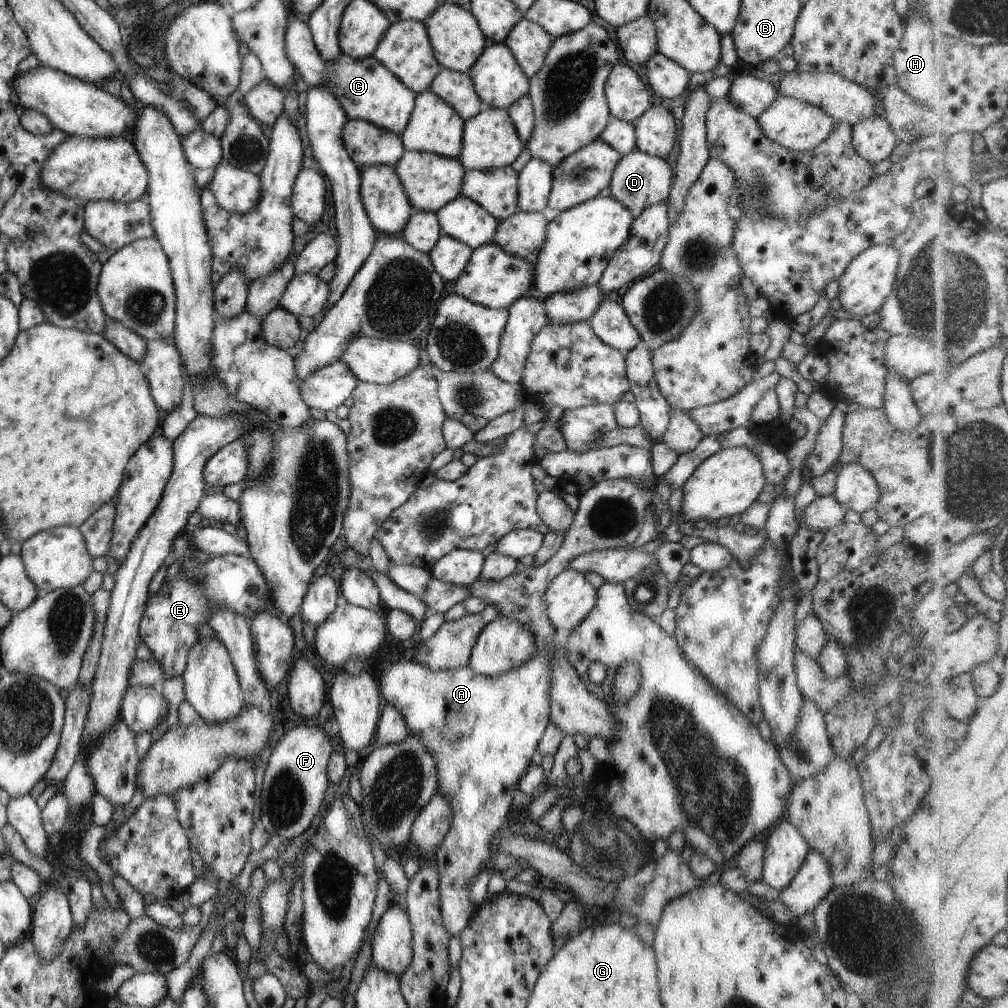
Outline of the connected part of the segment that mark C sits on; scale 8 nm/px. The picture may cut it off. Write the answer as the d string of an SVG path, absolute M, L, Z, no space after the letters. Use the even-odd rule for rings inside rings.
M288 17L284 34L284 51L294 69L308 87L323 87L338 100L347 118L363 119L379 128L400 135L409 120L416 94L371 54L354 59L339 53L336 59L324 61L313 44L309 27L297 17Z

